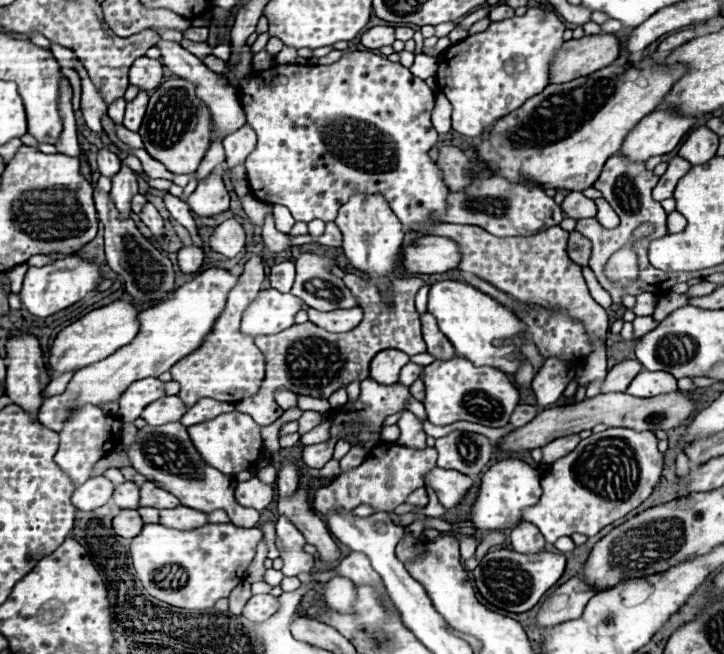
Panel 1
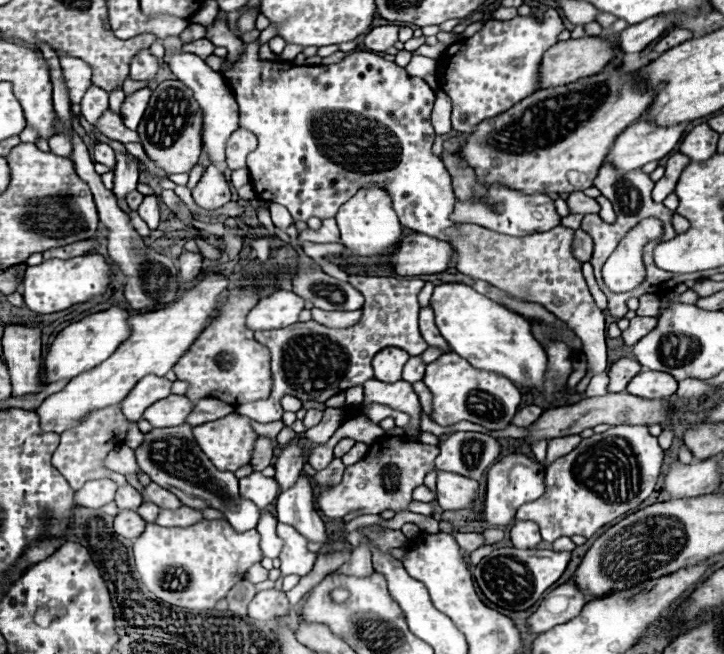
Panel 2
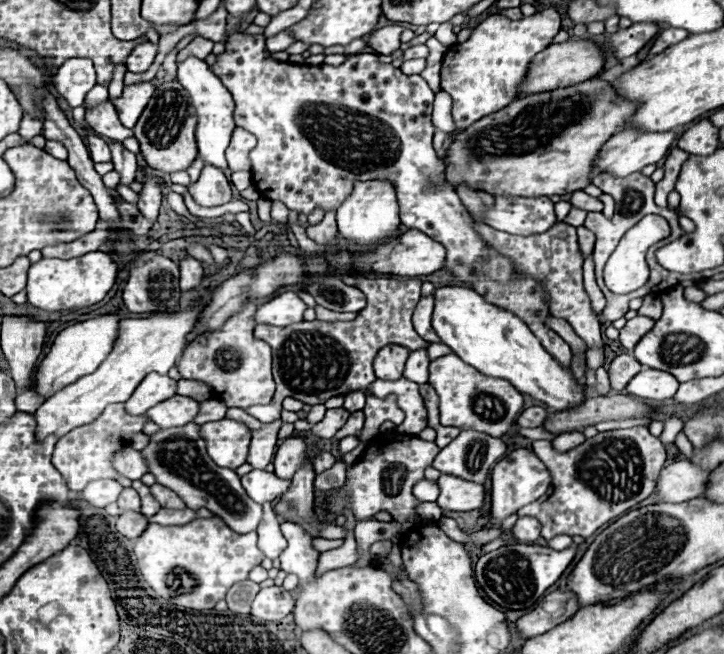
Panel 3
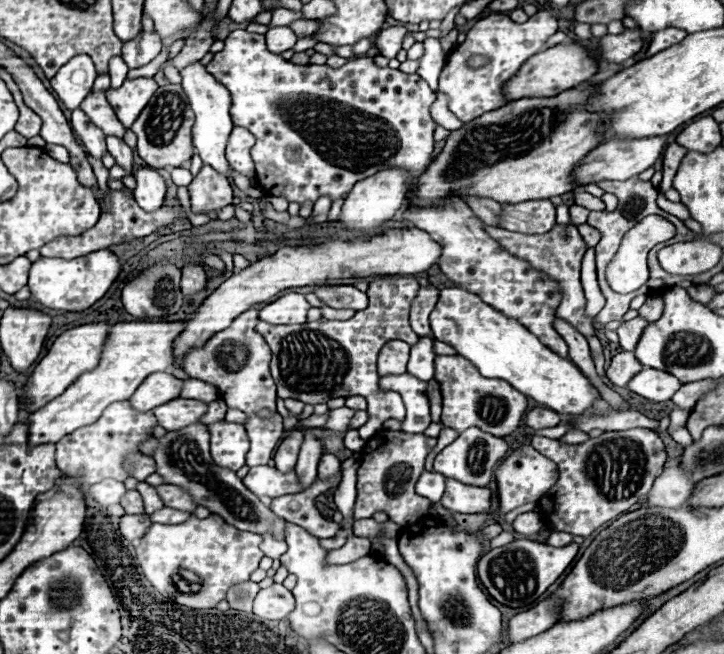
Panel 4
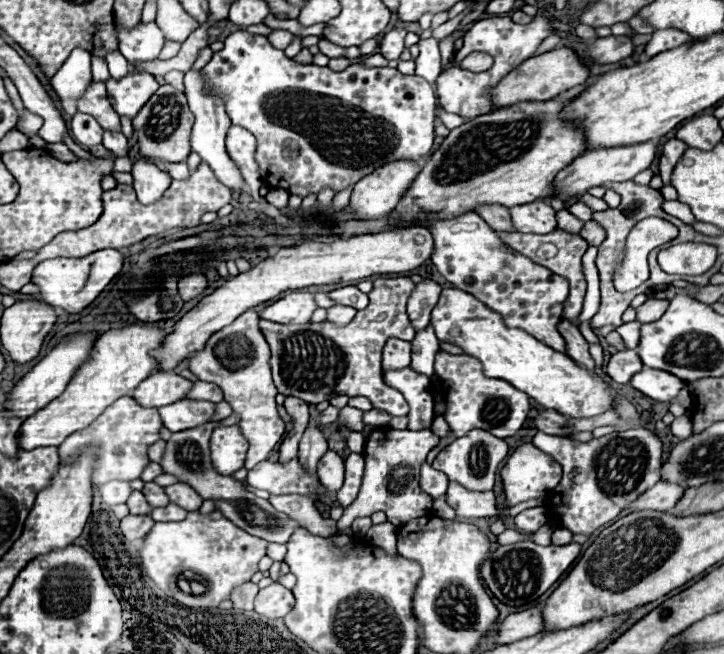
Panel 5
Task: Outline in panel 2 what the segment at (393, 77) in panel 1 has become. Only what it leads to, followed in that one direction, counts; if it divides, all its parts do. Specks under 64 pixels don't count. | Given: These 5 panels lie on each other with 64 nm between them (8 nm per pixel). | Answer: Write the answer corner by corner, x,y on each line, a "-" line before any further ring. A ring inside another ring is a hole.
258,42
246,44
246,52
242,54
240,62
236,62
232,68
224,62
220,72
228,80
228,84
232,86
232,90
236,94
236,100
238,100
238,106
240,106
240,126
248,128
258,138
258,148
248,154
248,170
250,170
250,180
252,180
254,192
258,194
260,200
278,202
278,204
286,206
290,210
290,214
294,216
294,220
304,220
306,222
312,216
324,220
324,218
334,218
338,208
350,196
354,196
354,192
358,192
358,188
364,188
368,184
378,184
380,188
384,188
390,194
390,198
394,202
394,210
396,210
402,226
406,226
410,230
416,230
416,232
422,232
422,234
428,234
428,236
434,236
434,238
440,238
440,240
448,240
442,230
456,224
456,222
450,220
456,196
452,192
450,174
446,174
446,168
444,168
442,160
432,154
432,144
434,144
434,138
436,138
436,132
430,124
430,112
432,112
432,104
434,104
434,90
422,78
410,76
404,68
400,68
394,62
388,62
382,56
372,54
372,52
352,52
342,62
328,64
328,66
294,66
294,64
288,64
288,62
260,62
258,60

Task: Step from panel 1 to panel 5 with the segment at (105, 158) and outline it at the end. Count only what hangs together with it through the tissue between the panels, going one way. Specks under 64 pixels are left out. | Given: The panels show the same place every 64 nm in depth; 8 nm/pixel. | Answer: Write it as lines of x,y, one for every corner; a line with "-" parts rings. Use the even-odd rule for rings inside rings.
76,112
72,116
72,122
70,122
70,130
72,130
72,138
86,146
86,148
92,148
92,146
98,146
102,144
102,128
100,124
90,116
90,114
80,114

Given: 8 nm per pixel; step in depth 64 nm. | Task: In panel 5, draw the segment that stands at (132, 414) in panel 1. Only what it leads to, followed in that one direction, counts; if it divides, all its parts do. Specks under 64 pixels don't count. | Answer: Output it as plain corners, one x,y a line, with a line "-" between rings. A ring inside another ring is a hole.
154,372
134,392
132,398
144,408
160,408
186,398
192,382
174,372

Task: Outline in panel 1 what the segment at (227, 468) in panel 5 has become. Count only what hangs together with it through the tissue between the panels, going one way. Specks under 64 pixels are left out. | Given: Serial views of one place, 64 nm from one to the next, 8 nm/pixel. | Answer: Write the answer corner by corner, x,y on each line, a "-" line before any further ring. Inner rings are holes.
228,412
228,414
220,414
212,420
188,426
188,434
190,440
194,442
196,450
200,452
202,460
206,464
210,464
212,468
220,470
222,474
238,474
242,470
250,470
254,468
254,464
260,460
264,444
262,444
262,434
260,434
260,426
254,424
254,420
242,412

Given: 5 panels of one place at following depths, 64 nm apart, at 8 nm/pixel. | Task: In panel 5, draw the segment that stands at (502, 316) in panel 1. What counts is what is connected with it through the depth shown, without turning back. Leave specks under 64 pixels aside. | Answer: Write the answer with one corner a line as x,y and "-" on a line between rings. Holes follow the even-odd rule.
446,288
432,310
430,322
440,342
460,346
464,354
482,362
488,378
506,380
520,392
526,392
546,410
556,410
566,418
592,418
614,408
610,386
604,384
596,374
578,366
566,354
538,342
528,332
522,332
520,328
508,328
502,316
486,308
480,300
464,290

